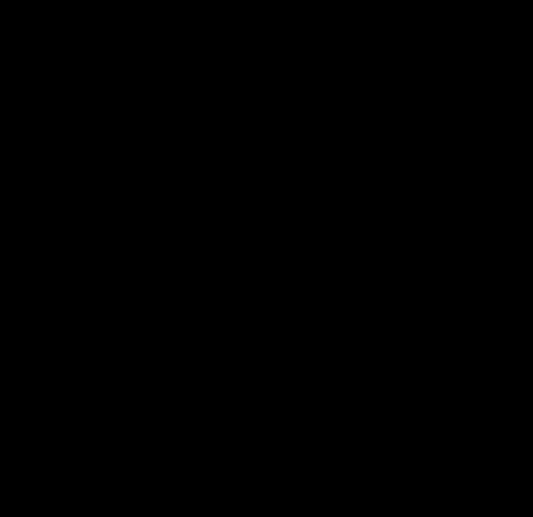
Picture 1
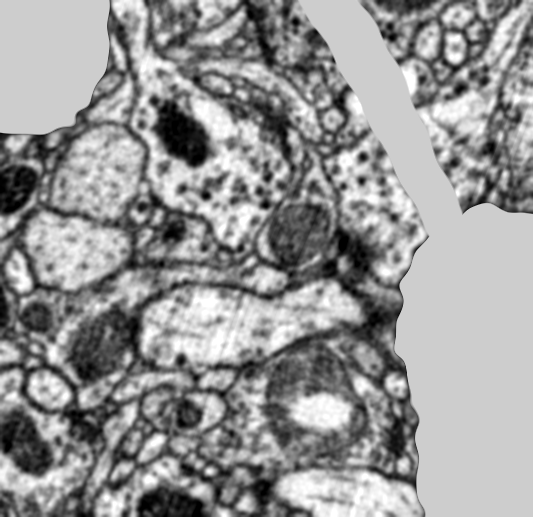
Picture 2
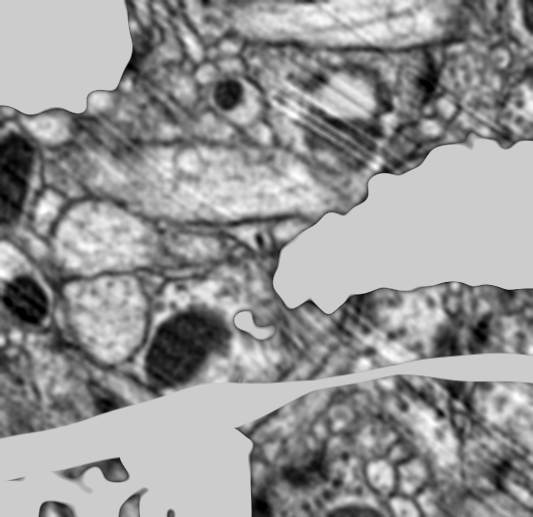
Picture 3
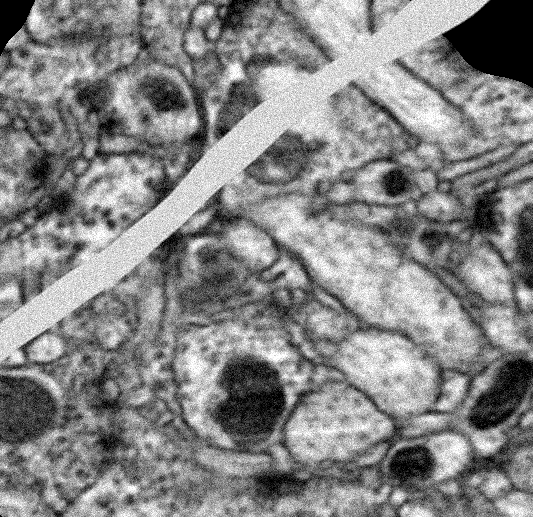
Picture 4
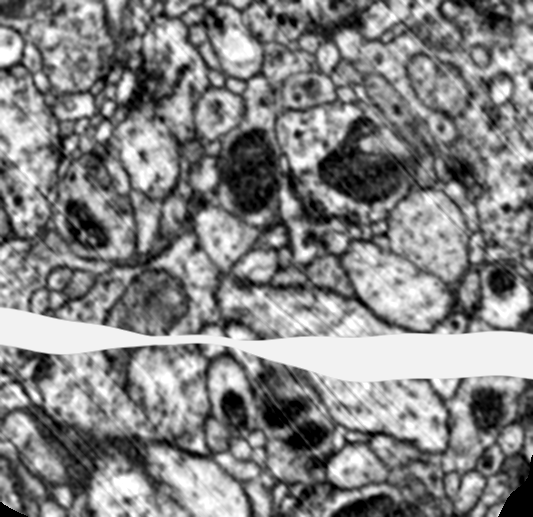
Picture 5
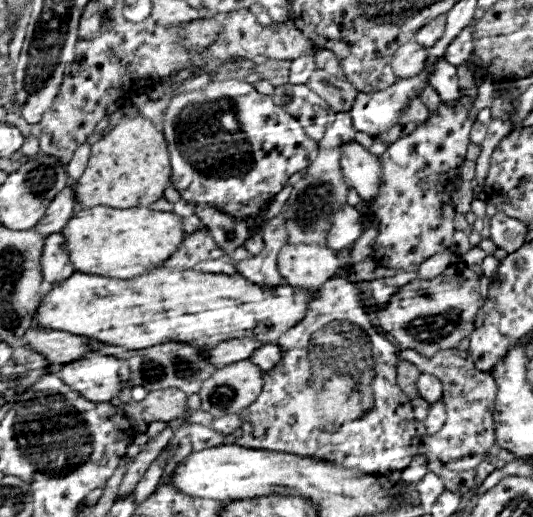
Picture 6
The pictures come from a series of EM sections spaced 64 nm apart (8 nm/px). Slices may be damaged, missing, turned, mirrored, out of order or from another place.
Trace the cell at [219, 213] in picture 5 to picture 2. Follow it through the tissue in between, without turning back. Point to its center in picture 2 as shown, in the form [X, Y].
[261, 279]

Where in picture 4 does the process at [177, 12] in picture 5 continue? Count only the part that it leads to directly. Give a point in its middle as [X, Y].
[7, 295]

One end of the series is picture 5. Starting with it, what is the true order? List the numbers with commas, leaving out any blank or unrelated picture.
5, 6, 4, 3, 2

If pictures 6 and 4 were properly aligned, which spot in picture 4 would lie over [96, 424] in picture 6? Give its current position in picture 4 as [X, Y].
[505, 228]

